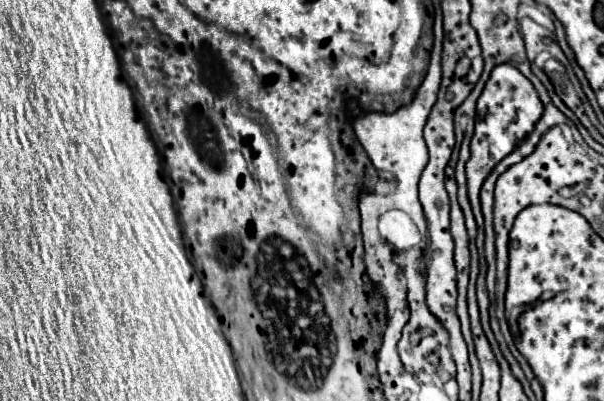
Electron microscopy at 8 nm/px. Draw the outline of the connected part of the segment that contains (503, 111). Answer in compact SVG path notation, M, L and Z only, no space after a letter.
M501 63L491 71L491 77L477 101L477 119L475 119L475 135L471 139L471 159L467 161L467 187L471 208L475 213L479 231L483 231L483 213L479 205L479 191L493 171L493 167L515 151L515 147L535 129L535 123L543 115L543 103L535 95L535 87L531 87L529 79L523 79L515 67L509 63Z

